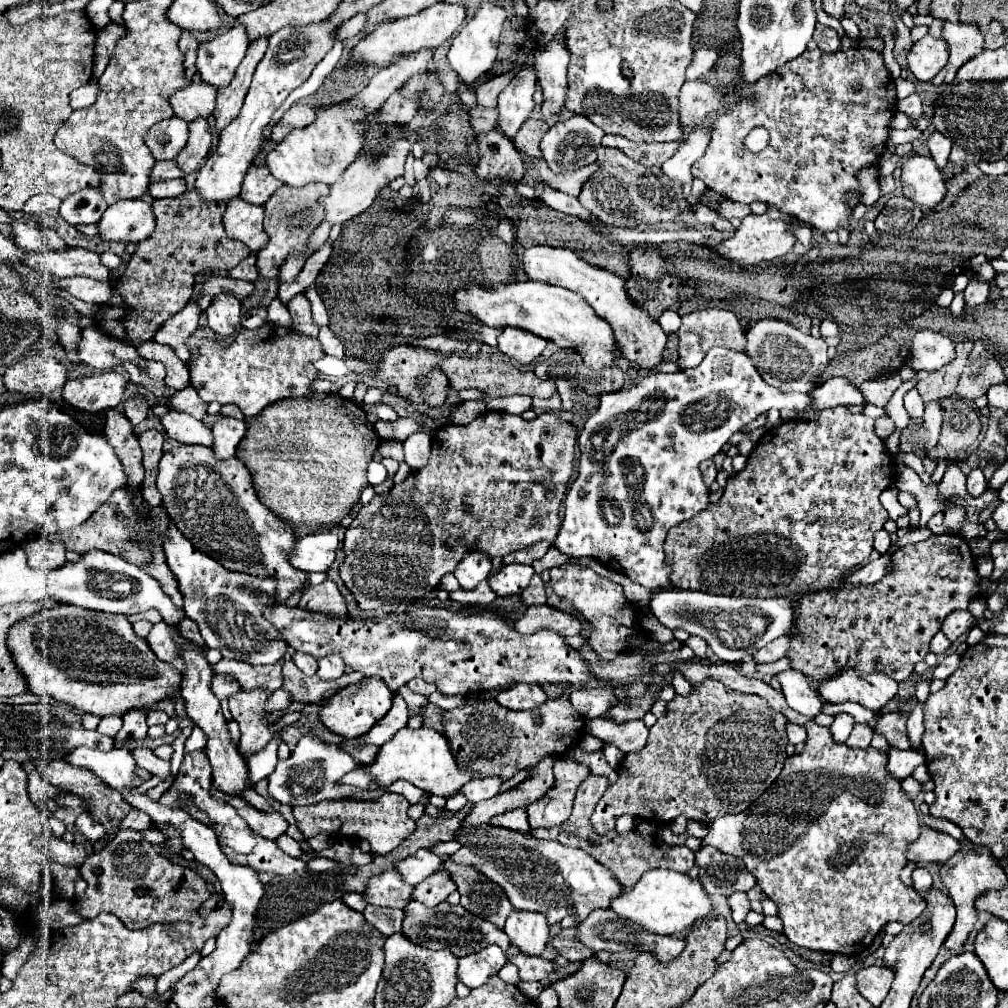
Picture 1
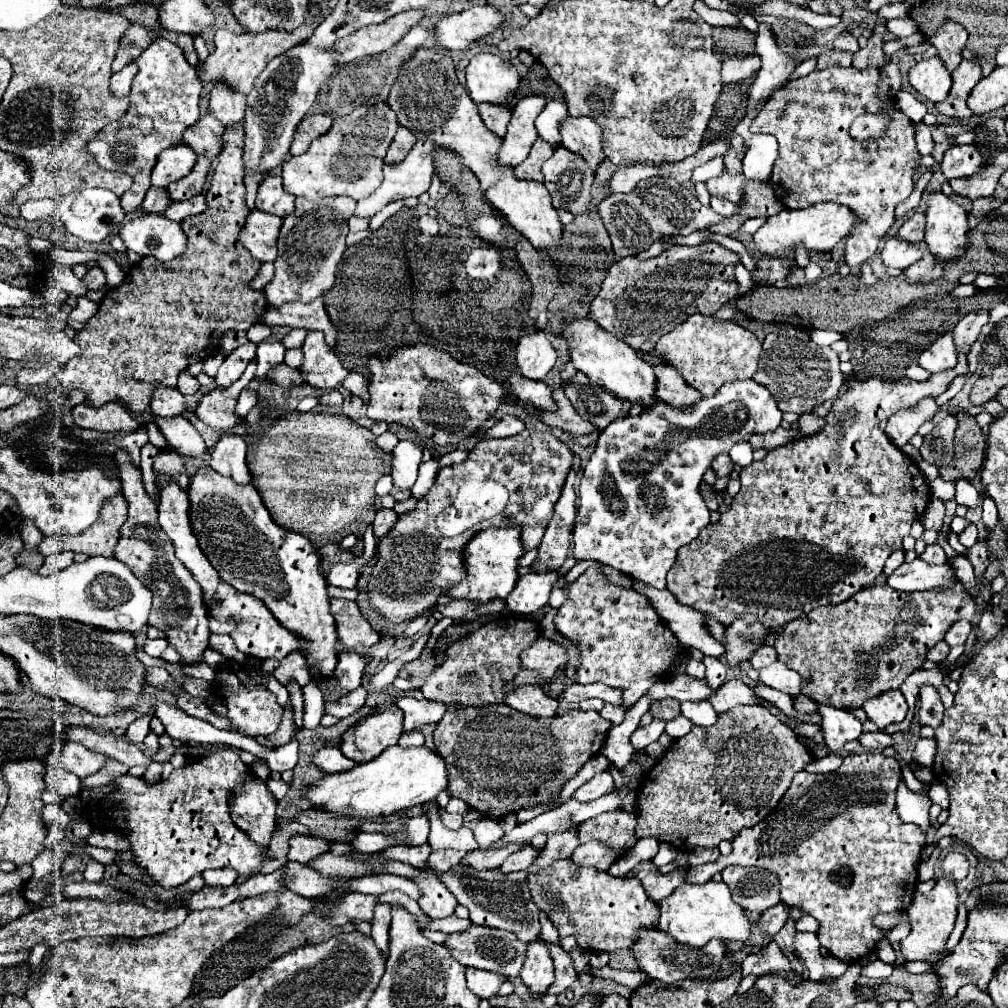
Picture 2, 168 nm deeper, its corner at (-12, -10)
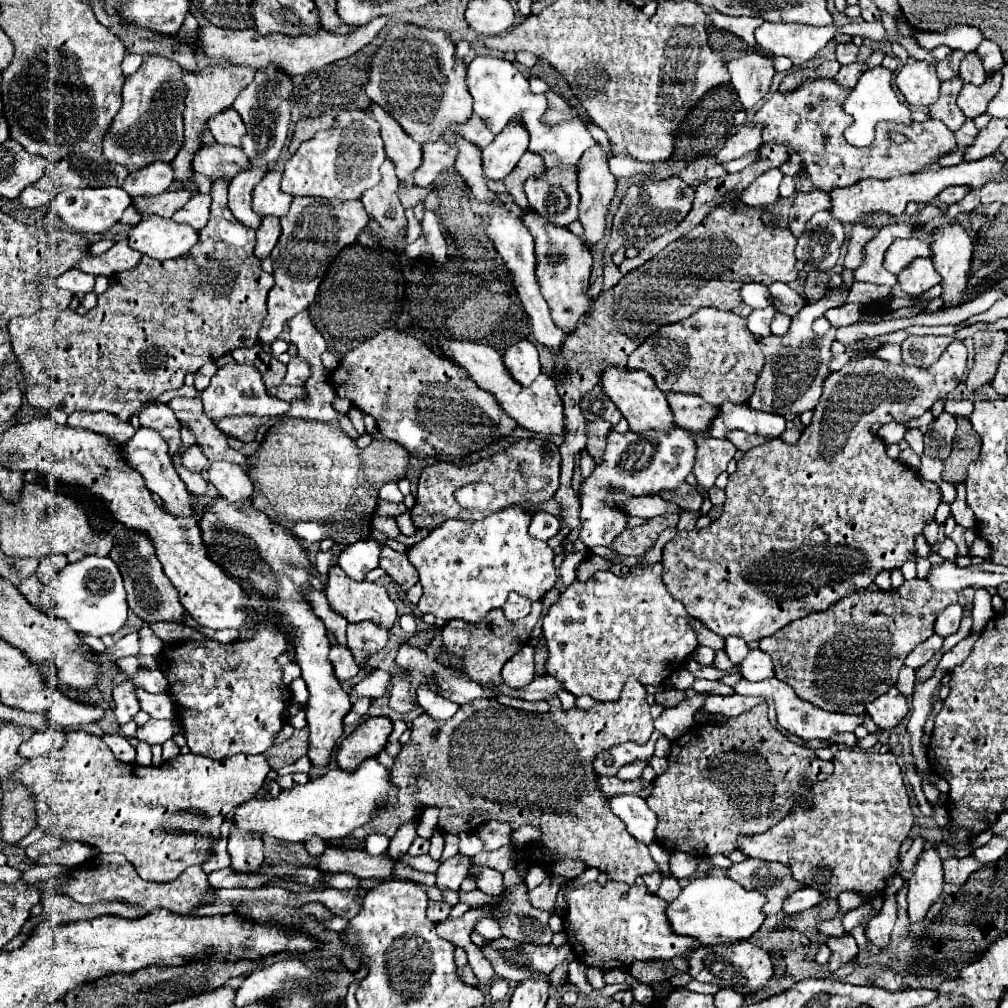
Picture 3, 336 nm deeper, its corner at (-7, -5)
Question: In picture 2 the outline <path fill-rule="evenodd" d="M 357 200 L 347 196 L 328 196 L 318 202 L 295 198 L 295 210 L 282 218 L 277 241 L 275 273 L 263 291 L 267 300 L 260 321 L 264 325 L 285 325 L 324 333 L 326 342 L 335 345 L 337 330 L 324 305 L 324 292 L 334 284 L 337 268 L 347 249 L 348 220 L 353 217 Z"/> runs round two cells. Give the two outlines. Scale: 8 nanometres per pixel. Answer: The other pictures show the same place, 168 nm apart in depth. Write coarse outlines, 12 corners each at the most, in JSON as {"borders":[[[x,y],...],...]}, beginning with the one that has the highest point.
{"borders":[[[295,198],[282,218],[267,304],[334,284],[357,200]],[[323,295],[310,302],[267,304],[260,321],[307,331],[337,342]]]}

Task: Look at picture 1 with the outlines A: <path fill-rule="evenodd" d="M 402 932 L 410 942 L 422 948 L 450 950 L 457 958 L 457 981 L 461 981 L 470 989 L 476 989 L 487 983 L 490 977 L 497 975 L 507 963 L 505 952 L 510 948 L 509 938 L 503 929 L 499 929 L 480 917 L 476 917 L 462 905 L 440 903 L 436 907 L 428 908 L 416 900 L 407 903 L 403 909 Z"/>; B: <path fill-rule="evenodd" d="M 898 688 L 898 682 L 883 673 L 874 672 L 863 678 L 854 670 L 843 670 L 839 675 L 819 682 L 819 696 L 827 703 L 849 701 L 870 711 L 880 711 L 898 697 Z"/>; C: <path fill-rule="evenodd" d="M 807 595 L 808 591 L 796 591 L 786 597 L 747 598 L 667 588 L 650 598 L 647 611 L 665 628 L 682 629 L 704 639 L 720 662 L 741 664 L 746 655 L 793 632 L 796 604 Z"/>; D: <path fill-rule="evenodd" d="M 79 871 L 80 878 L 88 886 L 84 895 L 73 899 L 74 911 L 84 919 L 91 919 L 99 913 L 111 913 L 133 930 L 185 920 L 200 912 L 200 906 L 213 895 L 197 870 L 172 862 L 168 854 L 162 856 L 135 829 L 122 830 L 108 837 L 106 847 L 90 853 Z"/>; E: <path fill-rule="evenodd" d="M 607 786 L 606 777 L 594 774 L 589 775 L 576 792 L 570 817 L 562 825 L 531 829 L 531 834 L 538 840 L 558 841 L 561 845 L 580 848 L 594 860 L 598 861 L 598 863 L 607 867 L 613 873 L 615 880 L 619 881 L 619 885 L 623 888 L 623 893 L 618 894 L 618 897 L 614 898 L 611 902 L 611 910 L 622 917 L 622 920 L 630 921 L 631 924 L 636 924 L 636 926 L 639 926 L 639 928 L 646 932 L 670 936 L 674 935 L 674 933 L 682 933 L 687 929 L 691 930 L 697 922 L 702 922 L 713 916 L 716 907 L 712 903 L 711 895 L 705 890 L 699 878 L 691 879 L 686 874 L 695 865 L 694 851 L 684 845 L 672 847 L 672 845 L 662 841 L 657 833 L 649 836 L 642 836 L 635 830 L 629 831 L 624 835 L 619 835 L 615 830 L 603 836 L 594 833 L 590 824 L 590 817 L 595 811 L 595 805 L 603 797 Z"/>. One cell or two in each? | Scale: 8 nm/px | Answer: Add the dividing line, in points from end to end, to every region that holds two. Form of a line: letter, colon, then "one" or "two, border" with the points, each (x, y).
A: two, border (504, 952), (497, 944), (487, 944), (476, 952), (457, 958)
B: one
C: one
D: one
E: two, border (685, 874), (665, 867), (651, 868), (628, 889), (623, 890)

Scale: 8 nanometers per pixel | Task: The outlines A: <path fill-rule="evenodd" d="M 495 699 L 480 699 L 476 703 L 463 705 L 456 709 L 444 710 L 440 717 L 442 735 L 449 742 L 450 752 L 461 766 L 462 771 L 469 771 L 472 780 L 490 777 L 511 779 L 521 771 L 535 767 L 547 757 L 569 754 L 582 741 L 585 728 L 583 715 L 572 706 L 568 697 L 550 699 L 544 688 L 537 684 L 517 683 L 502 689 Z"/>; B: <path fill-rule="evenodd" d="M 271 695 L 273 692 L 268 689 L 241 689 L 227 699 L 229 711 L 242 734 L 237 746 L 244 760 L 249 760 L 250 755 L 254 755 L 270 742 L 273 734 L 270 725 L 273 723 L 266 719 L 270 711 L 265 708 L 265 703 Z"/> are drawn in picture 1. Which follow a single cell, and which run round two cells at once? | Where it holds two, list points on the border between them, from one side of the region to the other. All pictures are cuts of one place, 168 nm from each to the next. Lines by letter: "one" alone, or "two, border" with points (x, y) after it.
A: two, border (549, 698), (535, 708), (524, 710), (508, 708), (494, 700)
B: one

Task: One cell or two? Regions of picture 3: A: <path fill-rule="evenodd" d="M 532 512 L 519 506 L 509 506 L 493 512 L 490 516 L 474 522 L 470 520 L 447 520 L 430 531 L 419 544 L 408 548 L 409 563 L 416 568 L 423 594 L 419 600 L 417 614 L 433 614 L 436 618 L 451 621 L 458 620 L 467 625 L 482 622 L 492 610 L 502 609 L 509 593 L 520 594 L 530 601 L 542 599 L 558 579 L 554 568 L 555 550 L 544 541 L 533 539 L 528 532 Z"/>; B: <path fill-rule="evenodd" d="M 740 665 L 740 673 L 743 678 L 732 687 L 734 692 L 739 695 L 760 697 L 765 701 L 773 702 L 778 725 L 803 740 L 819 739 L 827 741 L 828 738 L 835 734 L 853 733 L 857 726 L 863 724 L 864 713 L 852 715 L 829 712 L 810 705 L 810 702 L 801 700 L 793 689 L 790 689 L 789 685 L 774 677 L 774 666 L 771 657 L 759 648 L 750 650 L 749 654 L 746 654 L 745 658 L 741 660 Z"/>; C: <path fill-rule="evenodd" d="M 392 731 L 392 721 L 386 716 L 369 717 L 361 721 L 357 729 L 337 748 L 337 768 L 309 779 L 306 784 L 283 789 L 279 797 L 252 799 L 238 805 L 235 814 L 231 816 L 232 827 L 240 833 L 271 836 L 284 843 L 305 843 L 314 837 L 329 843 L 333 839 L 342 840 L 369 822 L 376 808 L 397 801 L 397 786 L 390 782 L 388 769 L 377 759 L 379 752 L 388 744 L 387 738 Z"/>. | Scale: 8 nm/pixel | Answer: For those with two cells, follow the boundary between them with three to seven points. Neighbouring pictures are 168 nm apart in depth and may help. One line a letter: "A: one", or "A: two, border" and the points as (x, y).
A: one
B: two, border (774, 677), (766, 677), (757, 681), (743, 678)
C: two, border (376, 757), (369, 757), (354, 771), (349, 772), (338, 767)

